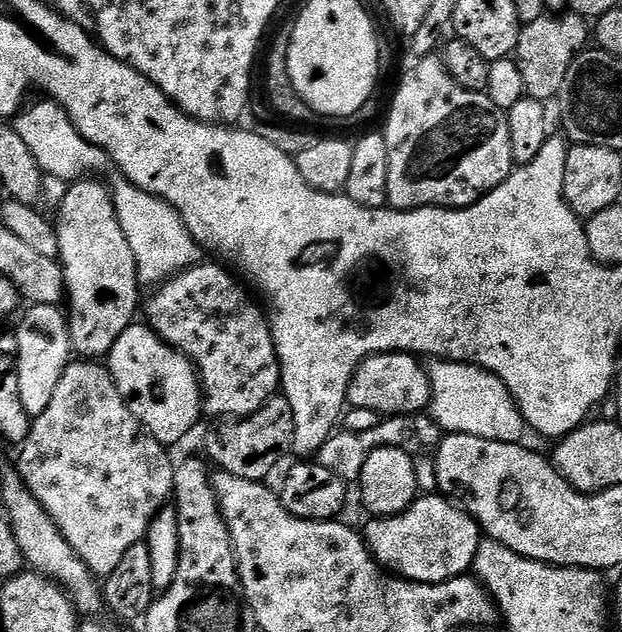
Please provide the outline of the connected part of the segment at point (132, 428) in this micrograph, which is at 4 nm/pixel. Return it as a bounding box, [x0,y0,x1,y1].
[17,358,177,578]

